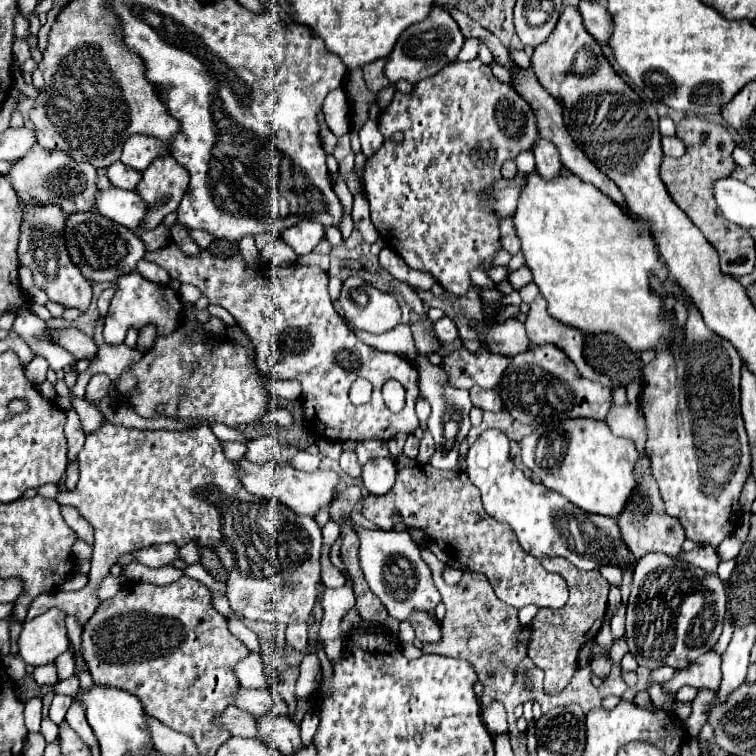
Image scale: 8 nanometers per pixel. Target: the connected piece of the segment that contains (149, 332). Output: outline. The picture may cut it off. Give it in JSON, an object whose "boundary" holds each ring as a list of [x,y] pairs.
{"boundary":[[[149,324],[144,326],[138,334],[138,340],[137,340],[137,350],[145,353],[147,352],[154,343],[154,339],[156,336],[156,328]]]}

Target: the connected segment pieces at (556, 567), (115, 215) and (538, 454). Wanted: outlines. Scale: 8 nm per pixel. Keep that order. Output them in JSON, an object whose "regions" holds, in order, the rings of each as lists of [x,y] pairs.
{"regions":[[[[554,558],[554,560],[542,560],[542,566],[548,572],[560,574],[566,584],[570,586],[570,598],[564,608],[558,610],[538,610],[534,616],[530,628],[532,628],[532,644],[530,644],[530,658],[532,662],[544,670],[544,692],[556,694],[564,690],[564,686],[572,680],[574,672],[578,670],[578,650],[580,646],[594,638],[604,622],[606,614],[606,602],[608,602],[608,580],[602,578],[598,570],[582,572],[574,568],[568,560]]],[[[114,186],[108,192],[96,194],[96,208],[102,216],[134,232],[140,230],[146,220],[146,204],[142,204],[142,198],[136,192],[128,192]]],[[[576,418],[540,426],[522,438],[520,448],[524,466],[530,468],[546,488],[562,494],[584,512],[616,518],[634,488],[632,466],[640,452],[632,440],[614,436],[606,422]]]]}

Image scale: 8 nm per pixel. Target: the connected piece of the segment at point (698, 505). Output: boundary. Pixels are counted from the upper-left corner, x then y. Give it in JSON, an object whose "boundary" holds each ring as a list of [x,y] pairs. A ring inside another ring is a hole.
{"boundary":[[[690,304],[690,316],[684,328],[686,336],[680,352],[680,362],[674,364],[670,352],[658,352],[654,362],[644,368],[640,408],[644,412],[648,430],[646,452],[652,456],[652,470],[660,486],[666,512],[682,522],[686,538],[694,540],[696,544],[710,544],[716,548],[736,530],[740,518],[740,492],[752,466],[744,420],[740,416],[742,360],[728,340],[706,328],[702,314],[694,304]]]}

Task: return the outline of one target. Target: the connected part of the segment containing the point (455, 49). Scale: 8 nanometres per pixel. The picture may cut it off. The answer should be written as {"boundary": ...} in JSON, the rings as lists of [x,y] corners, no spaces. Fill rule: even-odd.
{"boundary":[[[434,6],[426,20],[412,24],[402,32],[402,36],[394,46],[394,52],[388,56],[384,74],[392,84],[398,82],[400,78],[408,80],[410,84],[418,84],[420,80],[438,74],[446,64],[454,64],[462,46],[464,46],[464,36],[454,18],[450,16],[450,12],[440,6]]]}

